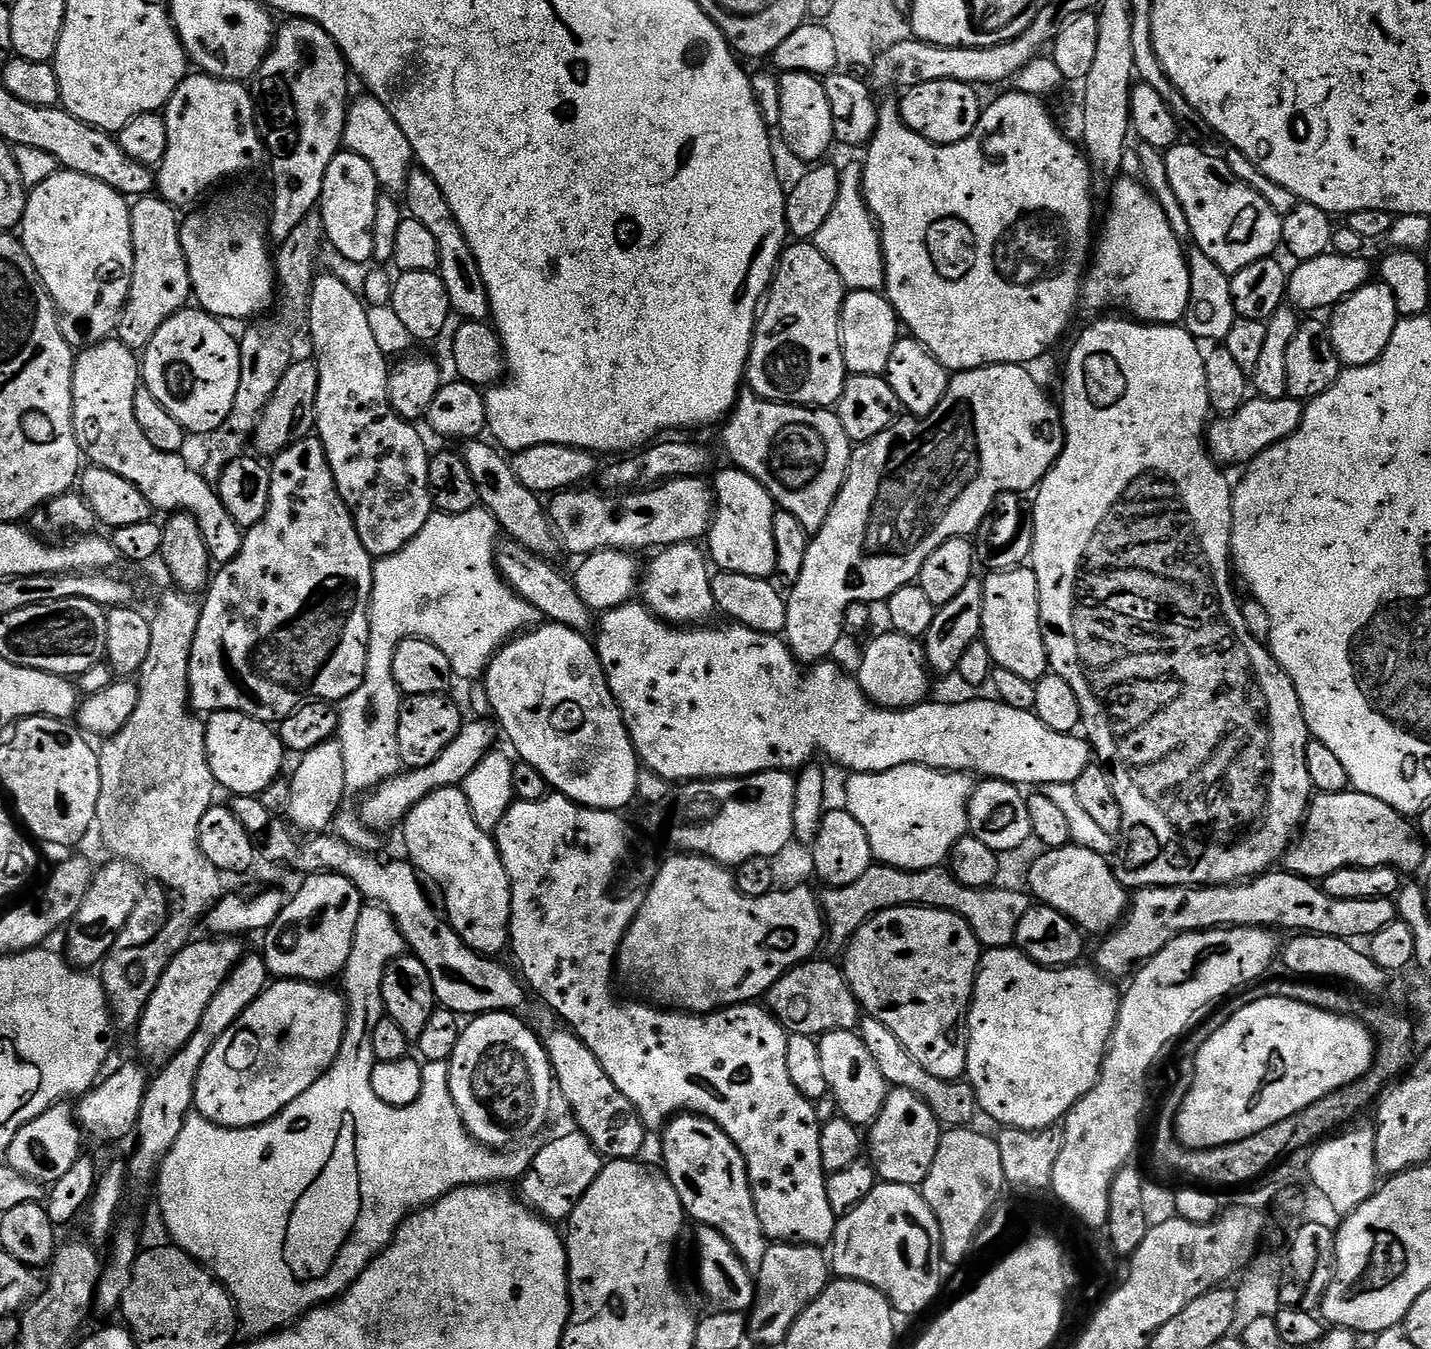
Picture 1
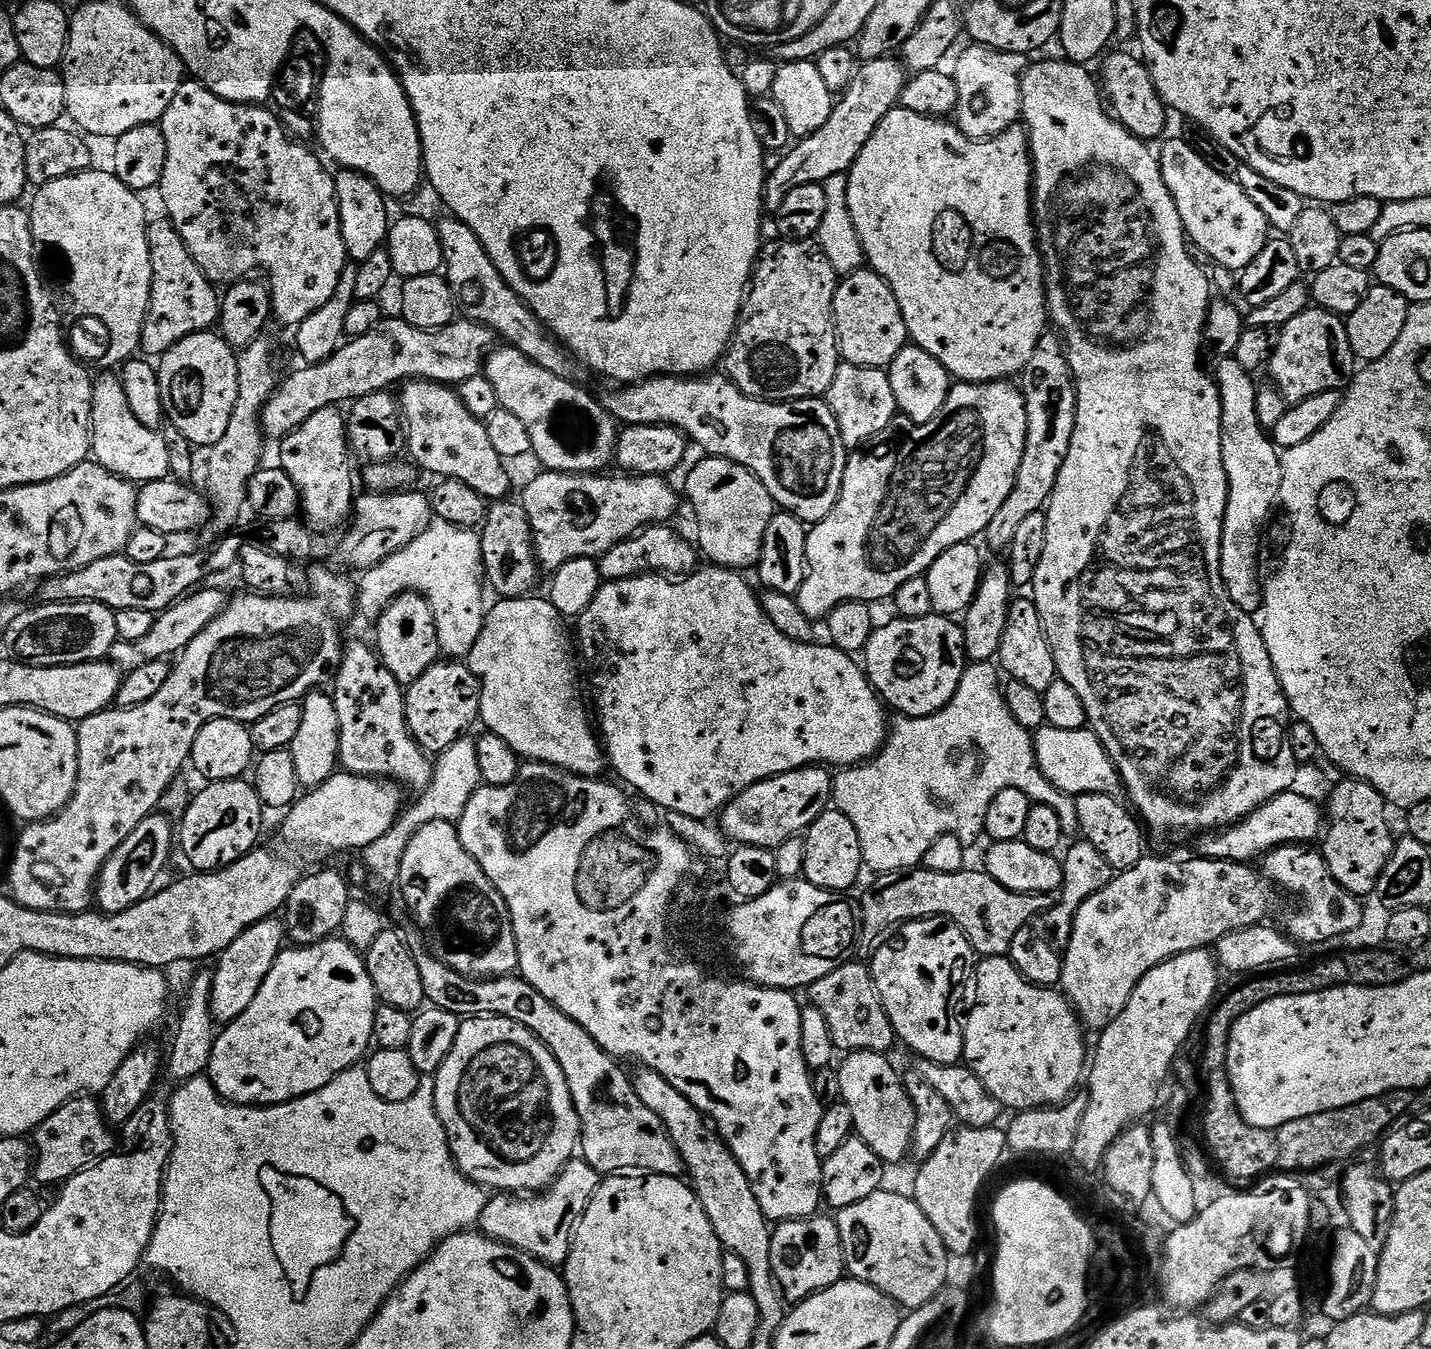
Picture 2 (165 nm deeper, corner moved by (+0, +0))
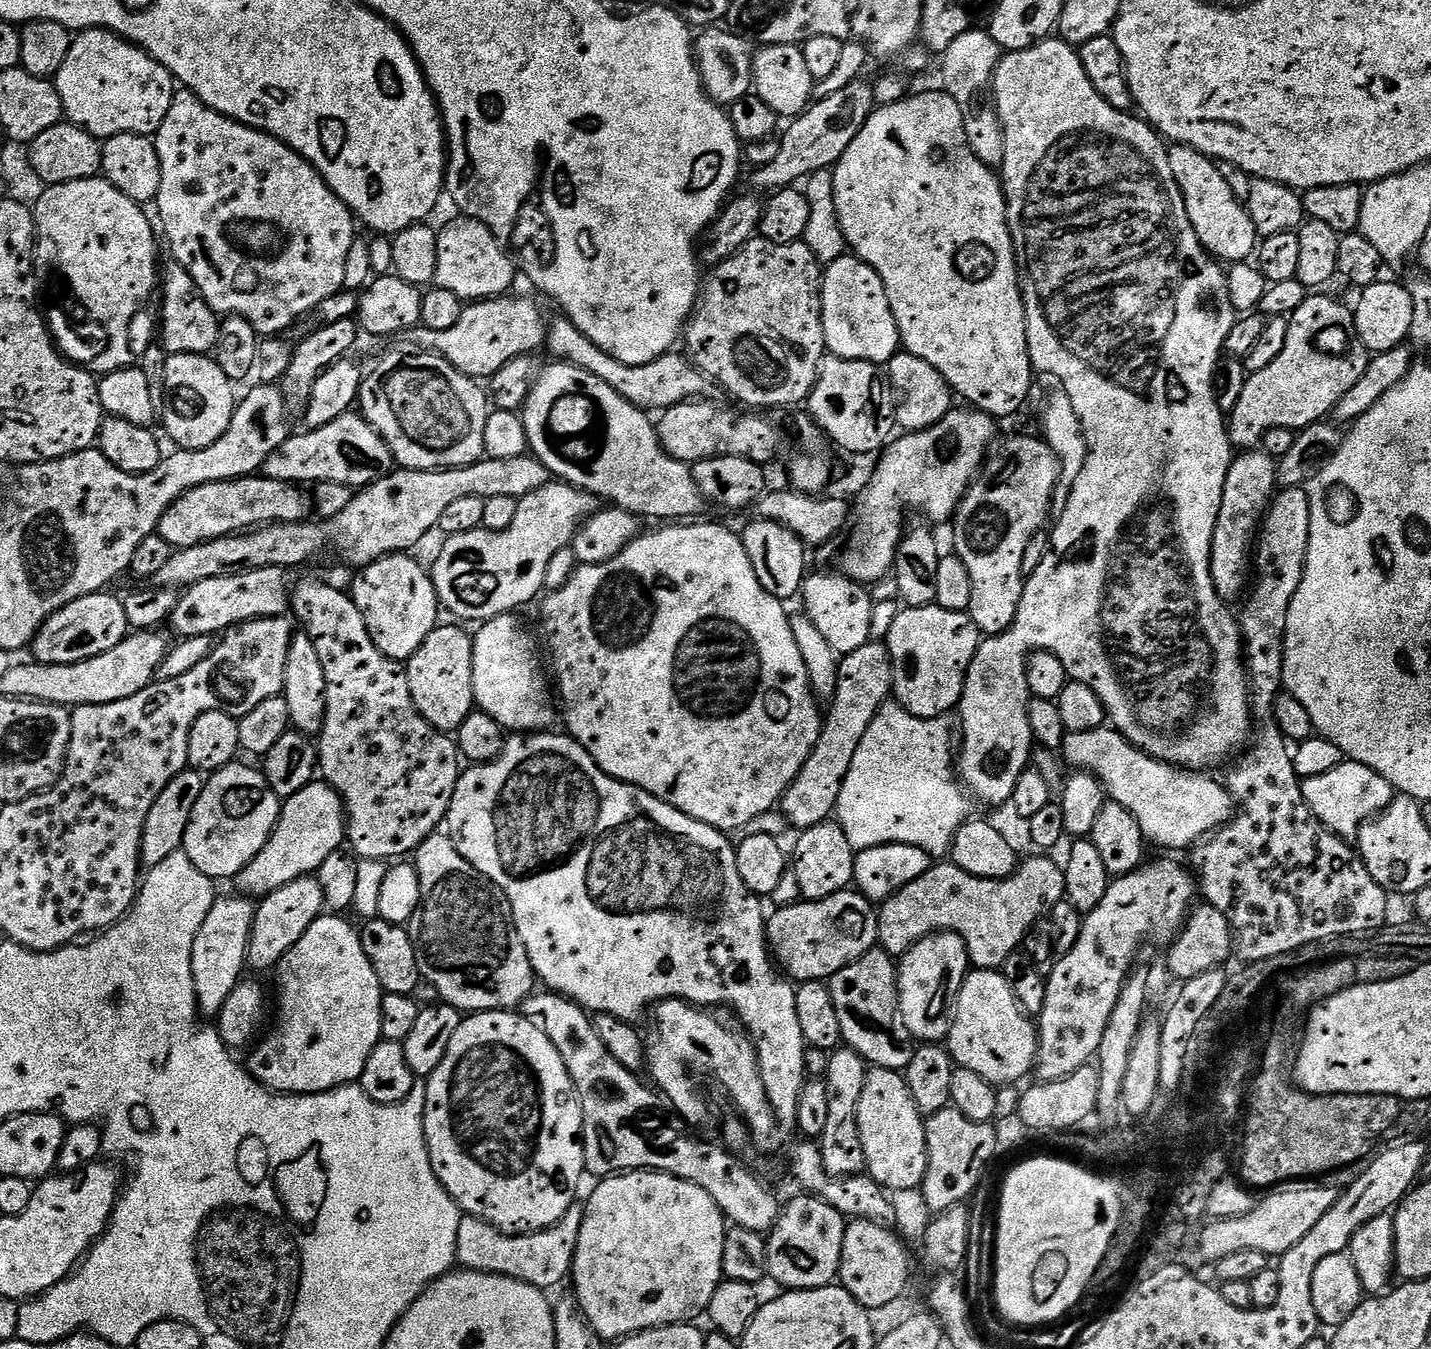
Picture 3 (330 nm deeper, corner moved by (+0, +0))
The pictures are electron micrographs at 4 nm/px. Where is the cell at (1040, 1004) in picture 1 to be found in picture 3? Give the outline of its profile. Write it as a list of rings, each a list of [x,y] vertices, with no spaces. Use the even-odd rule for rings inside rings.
[[[969,971],[958,994],[956,1017],[946,1047],[959,1067],[974,1070],[974,1074],[997,1086],[1019,1085],[1020,1079],[1035,1069],[1040,1050],[1038,1028],[1016,1003],[1014,990],[1010,990],[1003,971]]]

